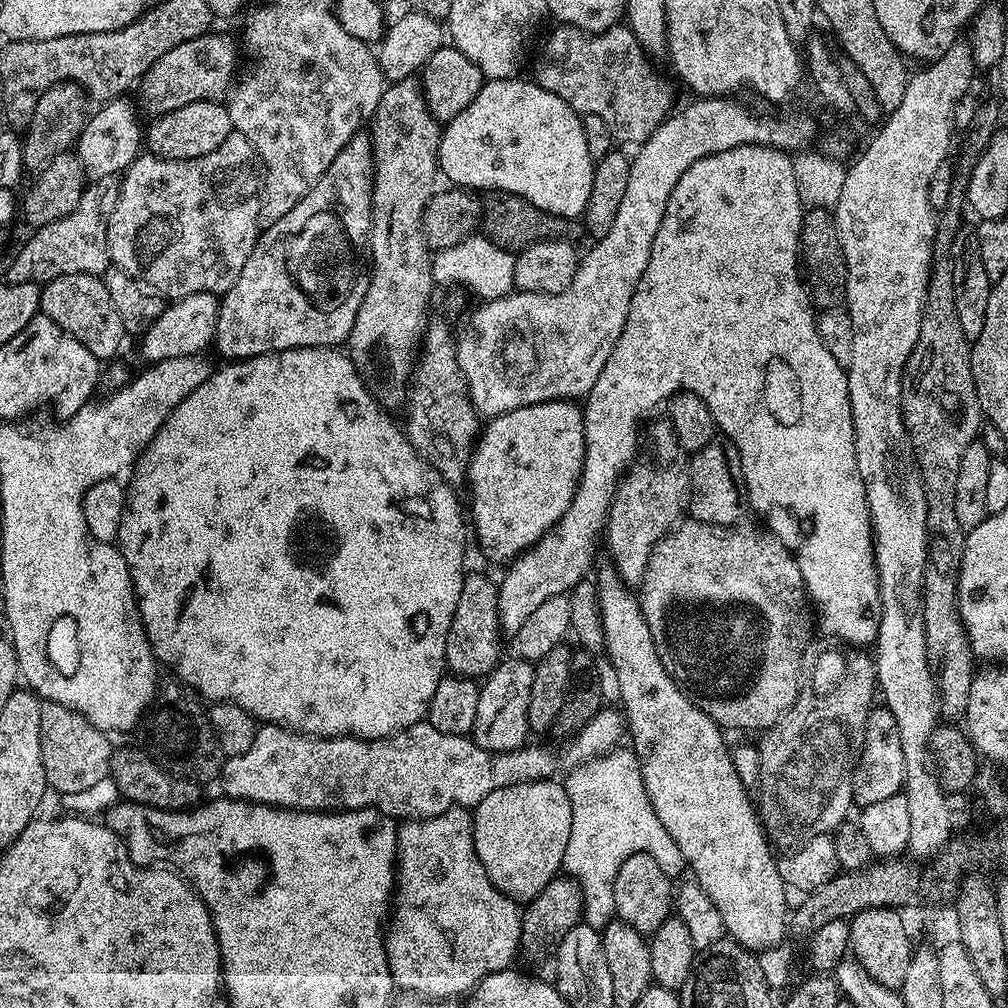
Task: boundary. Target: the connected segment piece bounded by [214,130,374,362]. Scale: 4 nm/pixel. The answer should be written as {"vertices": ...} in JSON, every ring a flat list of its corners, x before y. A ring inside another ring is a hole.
{"vertices":[[361,130,354,138,350,138,350,142,346,142,346,146,338,152,338,158,334,158,334,162,330,162,326,174,322,174,322,178,309,190,306,198,302,198,302,202,298,202,298,206,294,206,294,210,290,210,290,214,286,214,286,218,278,218,278,222,274,222,274,226,261,231,250,258,246,258,246,266,242,266,242,274,238,274,234,286,229,292,223,293,220,300,214,348,217,348,225,356,223,358,225,361,249,360,252,356,265,356,267,352,285,352,291,348,331,348,343,345,347,341,350,330,354,326,354,318,358,318,358,306,364,297,363,291,352,292,352,287,356,284,356,267,360,264,360,252,367,253,370,248,373,178,372,137,367,131]]}

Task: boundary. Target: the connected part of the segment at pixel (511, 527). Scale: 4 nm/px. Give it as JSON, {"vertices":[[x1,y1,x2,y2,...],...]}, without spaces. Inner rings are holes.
{"vertices":[[551,400,541,404,522,406,518,410,504,412,501,416,493,416,483,425,477,439,476,447,472,449,472,461,468,463,467,479,472,480,472,516,470,512,470,528,476,531,476,540,480,548,493,560,494,563,503,565,511,562,517,556,533,548,542,537,547,536,572,506,572,499,576,497,576,489,580,487,580,476,584,472,584,451,586,438,584,437,584,413,579,403,571,400]]}

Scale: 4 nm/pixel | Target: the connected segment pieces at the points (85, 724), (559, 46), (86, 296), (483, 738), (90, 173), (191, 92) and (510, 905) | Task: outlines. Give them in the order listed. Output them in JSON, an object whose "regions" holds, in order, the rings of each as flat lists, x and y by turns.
{"regions":[[[53,700,41,703,40,713,42,766,46,770,48,787,53,793,73,794,78,790,87,790,110,775,109,733,96,728,81,712]],[[556,26,536,60,534,80,543,88,558,94,558,98,562,98,562,102,569,104,576,112,584,116,598,114,598,118,602,118,602,122,610,126,613,141,620,143,621,140,624,144,639,146,646,142,646,138,650,138,650,134,654,134,654,130,658,130,658,126,668,119,674,108,672,92,668,89,667,82,652,69,648,60,651,60,649,53,645,52,636,35,627,26,591,34,584,33,580,28]],[[66,274,47,281,40,289,40,310,55,324,62,326,66,334,78,338,78,342,82,342,82,346,86,346,86,350,90,350,90,354,94,354,101,362,111,361,111,356,126,339,122,318,118,318,110,290,106,290,100,276]],[[519,658,501,659,500,663,490,675,480,684,478,698,478,718,474,718,474,726,470,733,471,739,478,746,491,752,513,752,516,748,525,747,527,736,530,736,528,727,528,707,530,706,530,686,534,682,534,667,529,661]],[[128,98,110,100,97,107,100,109,96,113,93,111,85,119,84,128,75,142,74,151,82,162,85,177,89,181,107,176,120,176,127,172,130,165,136,161,136,157,141,155,142,124,140,128,140,120,136,117,138,108,133,101,132,104]],[[205,34,190,42,182,42,182,46,174,46,174,50,162,54,162,58,158,58,158,62,146,70,138,85,138,104,143,111,145,108,149,112,149,117,165,116,170,110,178,110,190,102,219,101,233,87,236,48,230,37,212,35]],[[457,806,428,820,405,819,396,834,396,854,398,867,394,903,386,924,384,949,393,985,399,991,442,1001,447,1001,448,996,463,997,471,993,482,978,502,971,517,959,522,908,490,882,474,850,472,812,467,807]]]}

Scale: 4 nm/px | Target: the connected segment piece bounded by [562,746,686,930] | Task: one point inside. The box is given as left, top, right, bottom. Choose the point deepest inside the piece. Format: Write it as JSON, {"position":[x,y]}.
{"position":[612,817]}

